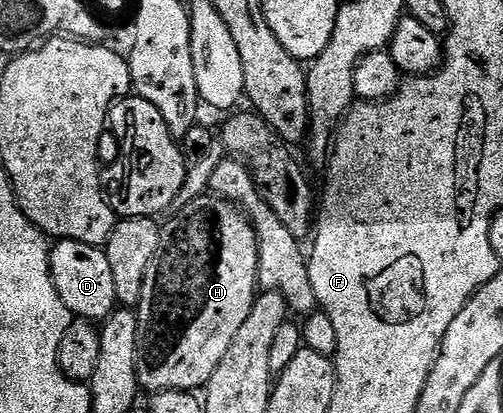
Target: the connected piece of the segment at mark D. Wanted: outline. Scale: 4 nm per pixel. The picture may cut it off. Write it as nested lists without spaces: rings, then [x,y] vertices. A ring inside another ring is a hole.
[[[67,238],[55,241],[50,247],[50,275],[56,292],[60,292],[60,300],[64,300],[74,318],[86,318],[98,324],[109,318],[119,305],[112,267],[102,246]]]

